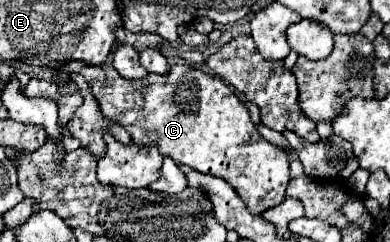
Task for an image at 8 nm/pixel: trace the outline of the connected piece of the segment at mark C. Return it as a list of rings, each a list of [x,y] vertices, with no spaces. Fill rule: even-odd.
[[[68,62],[60,70],[56,84],[66,84],[70,72],[78,72],[86,78],[86,82],[92,88],[92,94],[96,96],[96,100],[100,104],[102,114],[106,118],[118,120],[118,124],[128,130],[128,134],[132,136],[134,142],[156,144],[160,154],[170,156],[176,164],[190,166],[192,170],[198,170],[200,174],[224,178],[238,192],[238,196],[244,200],[246,208],[252,214],[262,214],[264,210],[268,210],[284,200],[286,186],[290,182],[286,152],[282,148],[266,142],[260,136],[260,132],[256,130],[256,124],[250,120],[250,112],[248,112],[246,104],[220,78],[214,78],[188,64],[176,64],[170,68],[168,74],[148,74],[144,80],[124,80],[108,64],[90,66],[84,62]]]

